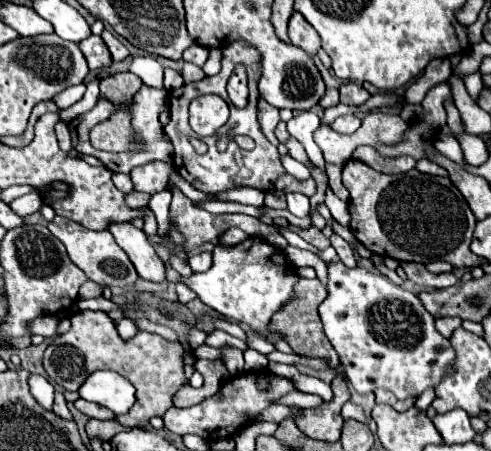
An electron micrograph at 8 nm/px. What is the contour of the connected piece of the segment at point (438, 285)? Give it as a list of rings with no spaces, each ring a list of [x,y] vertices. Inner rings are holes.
[[[400,263],[400,265],[406,271],[410,281],[414,281],[416,285],[422,285],[426,289],[446,289],[446,287],[456,285],[456,281],[458,281],[452,273],[434,275],[434,273],[426,271],[426,267],[422,263]]]

